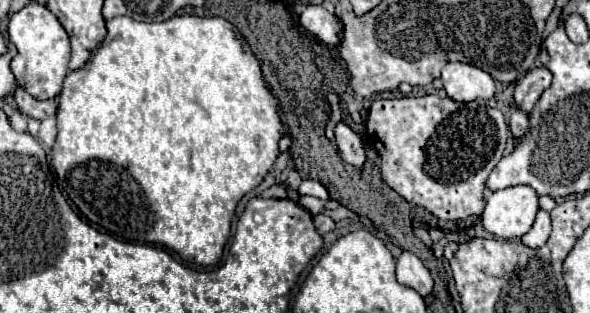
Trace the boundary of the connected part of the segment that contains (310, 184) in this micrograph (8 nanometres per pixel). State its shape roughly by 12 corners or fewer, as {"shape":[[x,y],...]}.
{"shape":[[304,180],[298,194],[326,200],[328,188],[318,180]]}

